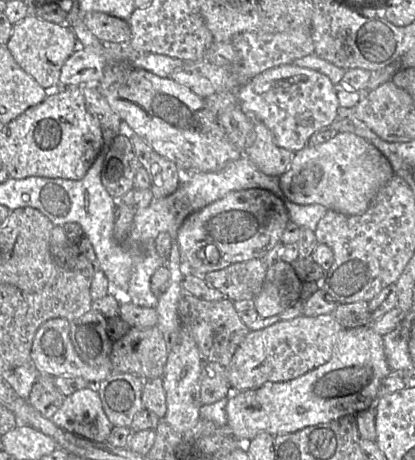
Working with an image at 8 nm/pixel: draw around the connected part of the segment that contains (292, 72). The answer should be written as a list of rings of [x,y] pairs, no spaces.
[[[291,64],[267,69],[236,90],[243,112],[252,112],[271,131],[277,146],[292,153],[307,145],[315,132],[329,127],[338,116],[339,101],[334,85],[324,74]]]

